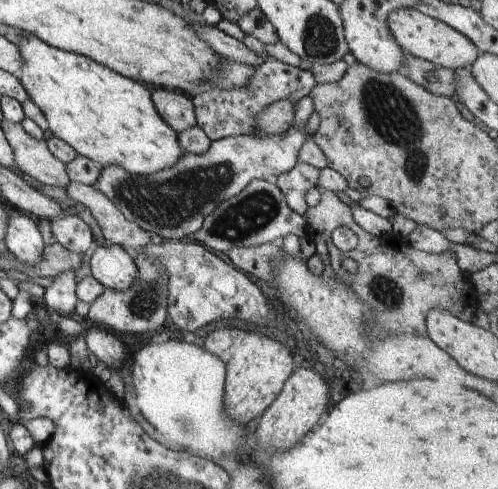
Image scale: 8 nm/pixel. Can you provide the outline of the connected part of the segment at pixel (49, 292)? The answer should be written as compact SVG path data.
M76 271L61 273L52 285L46 288L44 304L51 314L58 313L64 317L75 313L79 300L75 294L74 272Z

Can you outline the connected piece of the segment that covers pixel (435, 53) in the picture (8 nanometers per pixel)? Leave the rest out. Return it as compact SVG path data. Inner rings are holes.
M412 8L394 10L388 16L388 25L404 53L454 71L471 68L480 54L479 49L466 36L447 26L444 22Z

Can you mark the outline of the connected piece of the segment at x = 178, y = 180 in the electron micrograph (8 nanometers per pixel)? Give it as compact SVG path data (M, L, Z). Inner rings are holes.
M294 124L285 134L272 137L254 135L225 137L218 141L212 141L205 154L184 152L175 166L156 172L154 175L131 176L121 167L115 165L104 167L101 170L98 183L94 187L100 190L129 222L136 224L140 229L149 234L156 234L166 241L183 239L188 234L194 235L202 227L206 216L213 214L218 204L237 196L252 180L276 179L293 170L297 164L299 151L307 137L312 138L307 134L305 128L299 130Z

